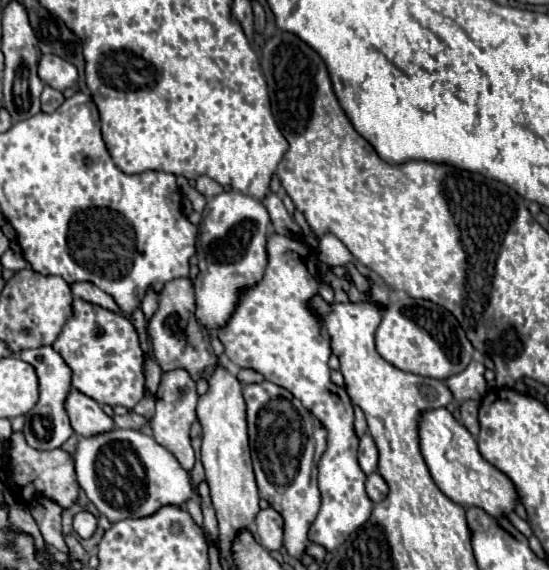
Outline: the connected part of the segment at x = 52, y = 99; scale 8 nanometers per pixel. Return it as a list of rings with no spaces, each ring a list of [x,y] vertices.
[[[45,86],[43,94],[41,94],[41,110],[43,112],[55,112],[61,104],[63,104],[63,94],[51,86]]]

